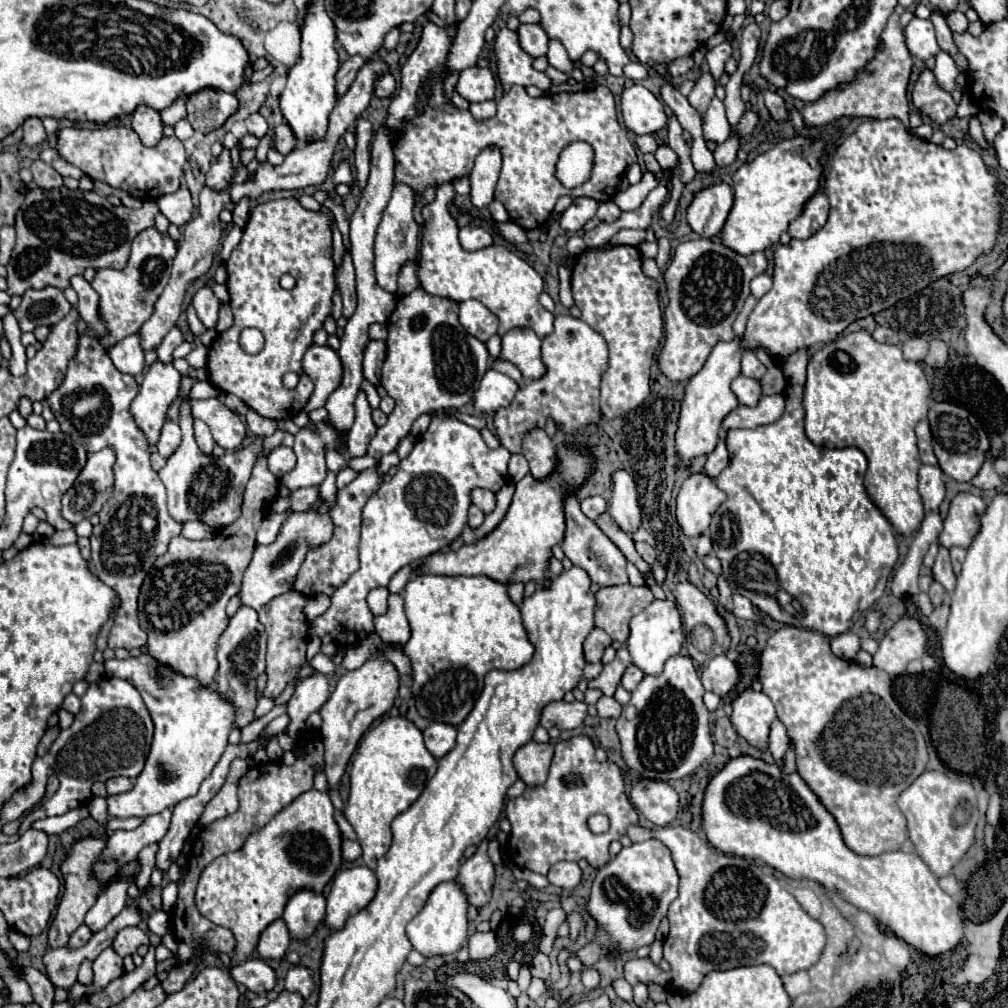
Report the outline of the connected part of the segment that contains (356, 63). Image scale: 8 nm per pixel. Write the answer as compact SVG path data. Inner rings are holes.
M353 55L353 57L349 57L349 59L339 67L337 77L335 77L335 79L337 79L337 95L339 95L339 97L351 87L351 83L353 83L357 71L359 71L363 65L365 65L365 57Z

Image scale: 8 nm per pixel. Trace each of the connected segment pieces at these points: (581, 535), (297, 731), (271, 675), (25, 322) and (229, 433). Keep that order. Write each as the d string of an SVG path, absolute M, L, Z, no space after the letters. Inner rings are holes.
M569 497L565 503L565 521L567 521L567 531L565 531L565 539L561 543L565 557L569 557L573 561L573 565L585 569L589 579L593 583L597 583L599 587L625 585L627 583L627 573L625 573L627 559L625 559L625 555L591 519L587 519L583 515L583 511L579 509L579 501L575 497Z
M311 673L309 677L301 679L291 701L289 701L289 717L291 723L287 727L287 733L293 739L299 739L299 735L305 731L305 721L313 711L319 711L319 707L329 697L329 677L325 673Z
M287 591L259 609L259 621L265 625L267 633L266 670L267 687L263 691L265 697L275 699L285 685L297 675L299 667L305 663L305 649L307 649L307 617L303 607L307 603L307 595L299 591Z
M45 287L41 291L27 291L23 295L21 305L13 311L13 315L19 321L21 331L27 333L35 331L35 327L39 325L57 325L69 313L69 309L71 305L65 299L63 291L59 291L57 287Z
M217 397L191 403L193 419L201 419L211 429L215 443L227 451L239 449L245 439L245 423L239 415L227 409Z

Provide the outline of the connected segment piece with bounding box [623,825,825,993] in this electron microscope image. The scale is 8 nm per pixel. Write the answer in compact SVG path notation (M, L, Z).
M629 825L627 835L633 843L641 843L647 839L659 839L665 847L669 847L673 855L673 863L679 873L679 897L669 907L669 935L665 937L663 957L669 963L669 971L655 966L648 958L631 959L623 967L623 977L631 983L657 983L661 987L673 991L689 991L693 993L703 977L711 971L727 971L747 965L771 965L781 977L791 975L815 965L825 947L825 931L823 925L811 919L805 909L797 903L797 899L783 887L779 879L771 873L765 873L755 861L729 857L725 853L715 853L713 847L705 845L705 841L689 831L687 827L661 827L661 829L645 829L641 825Z

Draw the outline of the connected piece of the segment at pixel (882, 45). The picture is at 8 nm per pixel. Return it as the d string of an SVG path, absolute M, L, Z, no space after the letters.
M893 13L887 21L887 27L881 33L877 51L873 59L865 65L863 71L855 75L853 81L841 83L835 89L827 91L813 103L807 103L799 109L807 127L825 127L841 117L869 117L869 119L889 119L897 117L905 125L909 125L909 105L907 105L907 85L911 75L911 53L905 45L903 27L899 23L899 15Z

